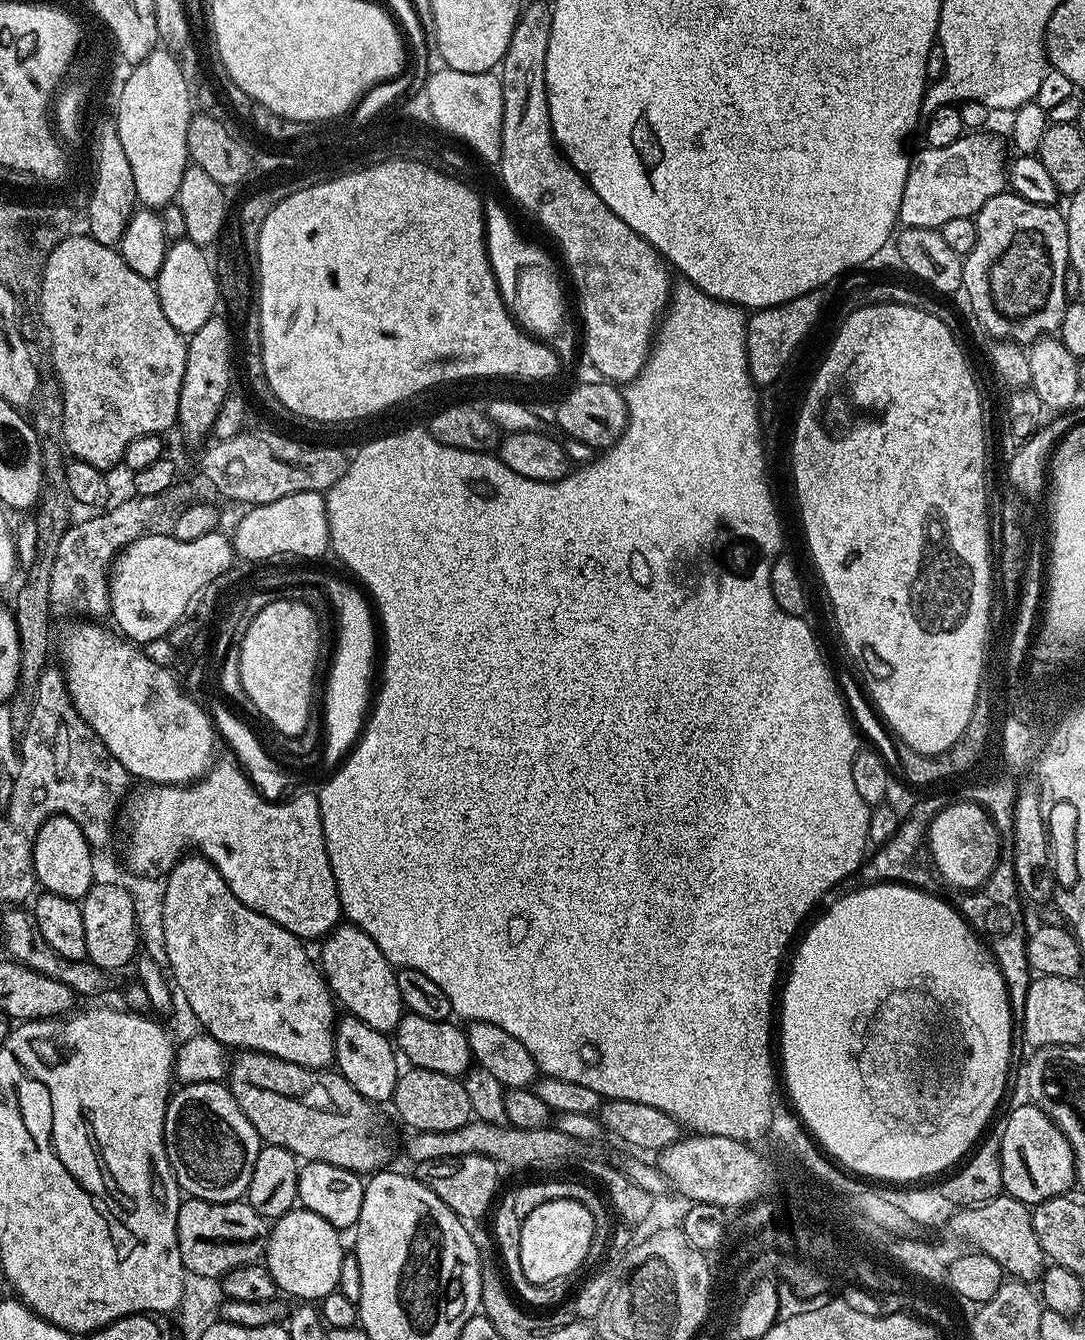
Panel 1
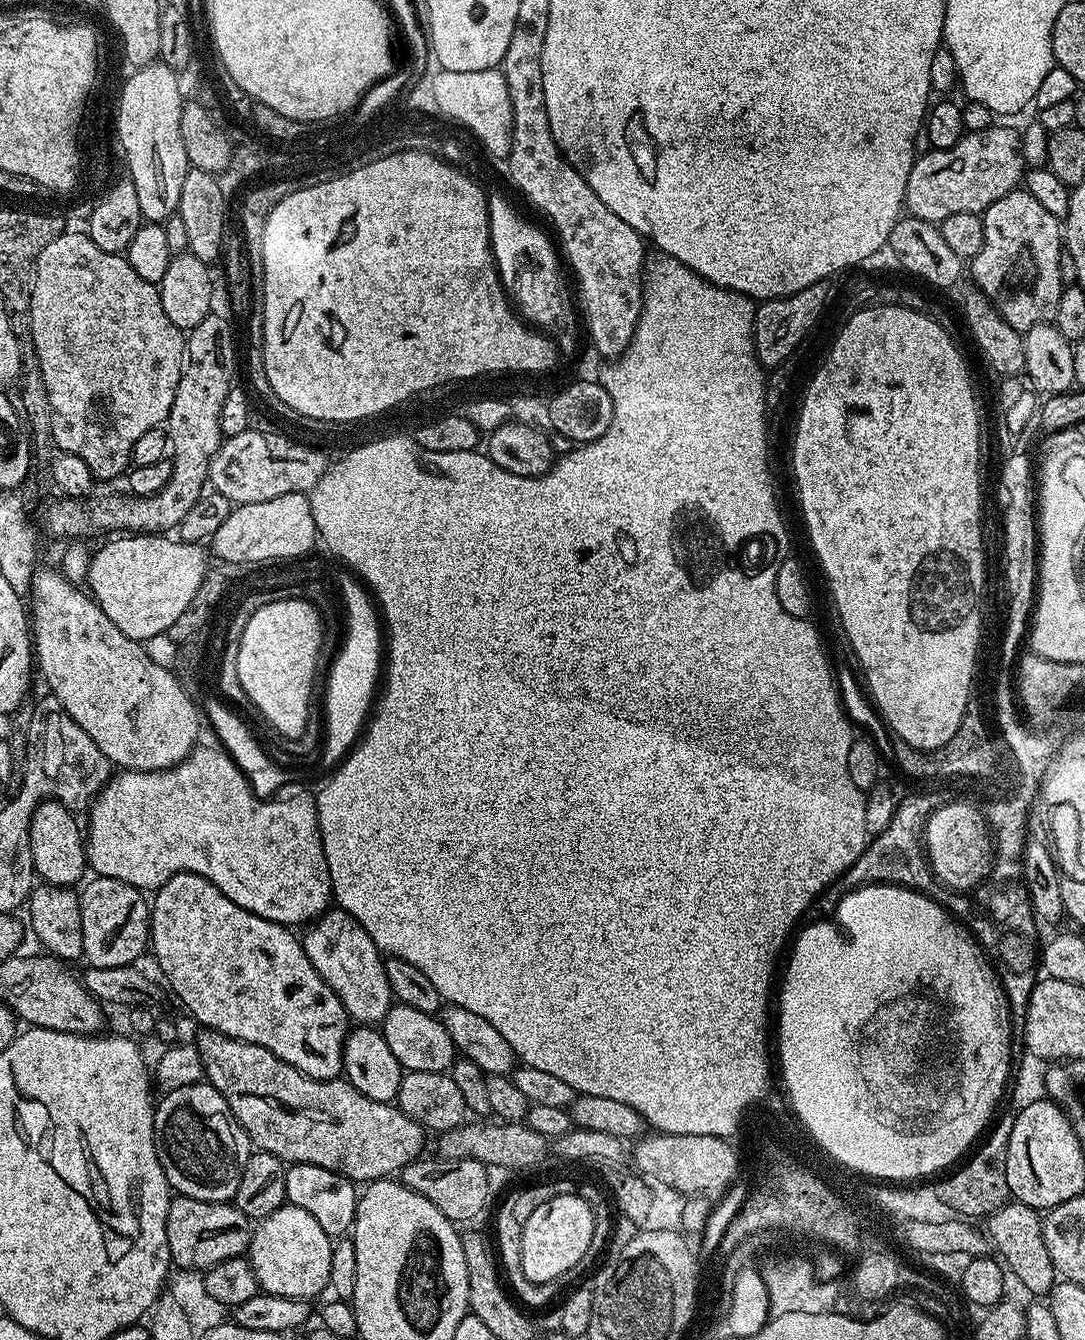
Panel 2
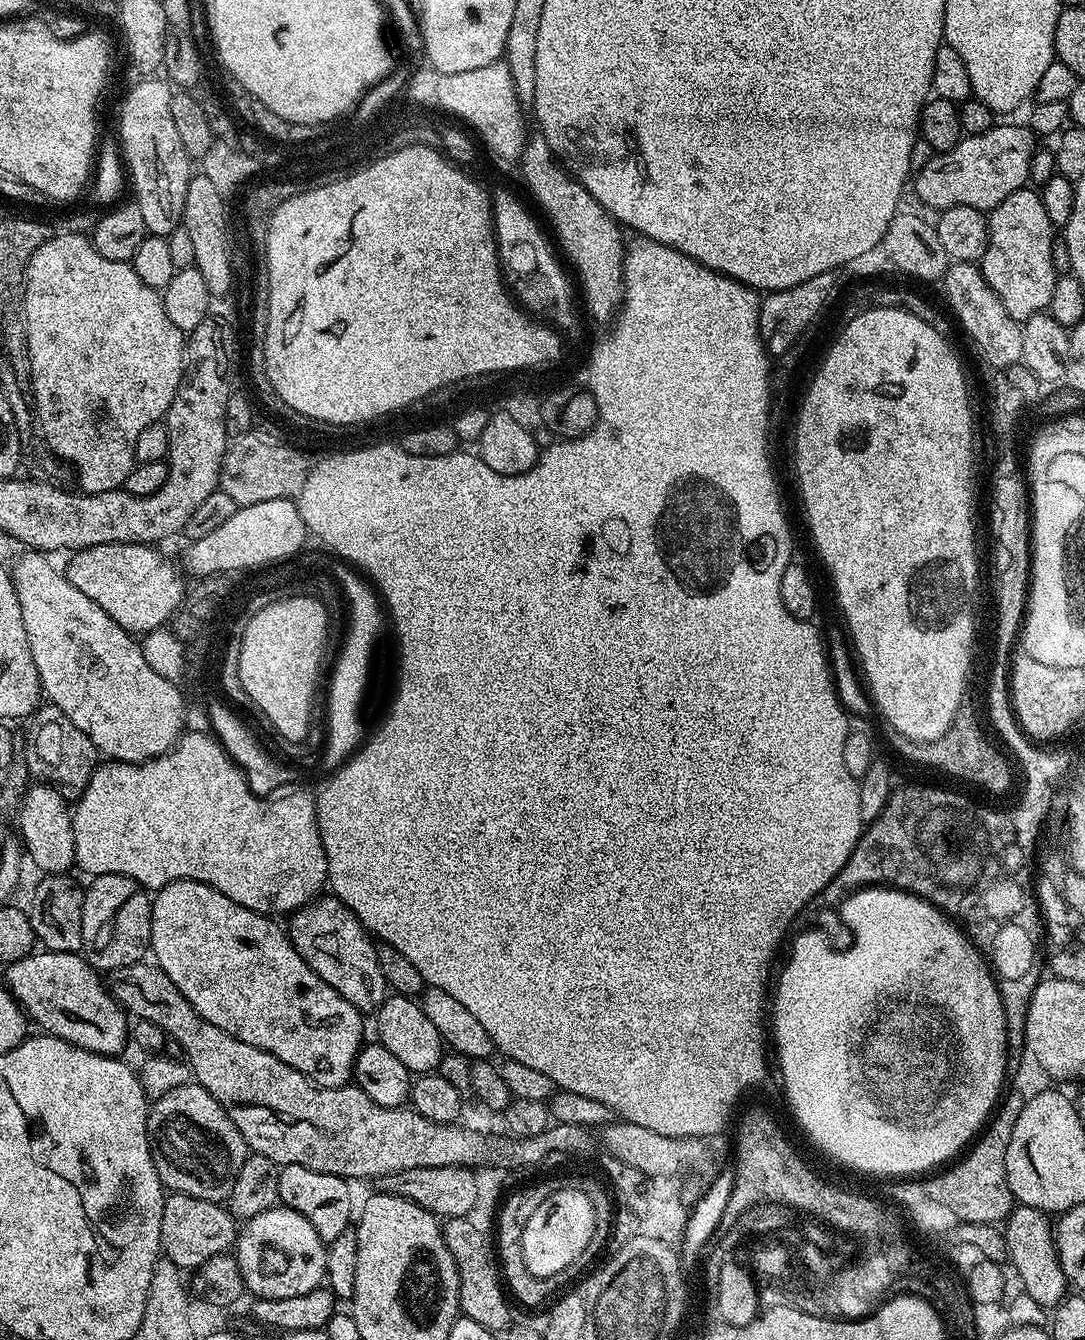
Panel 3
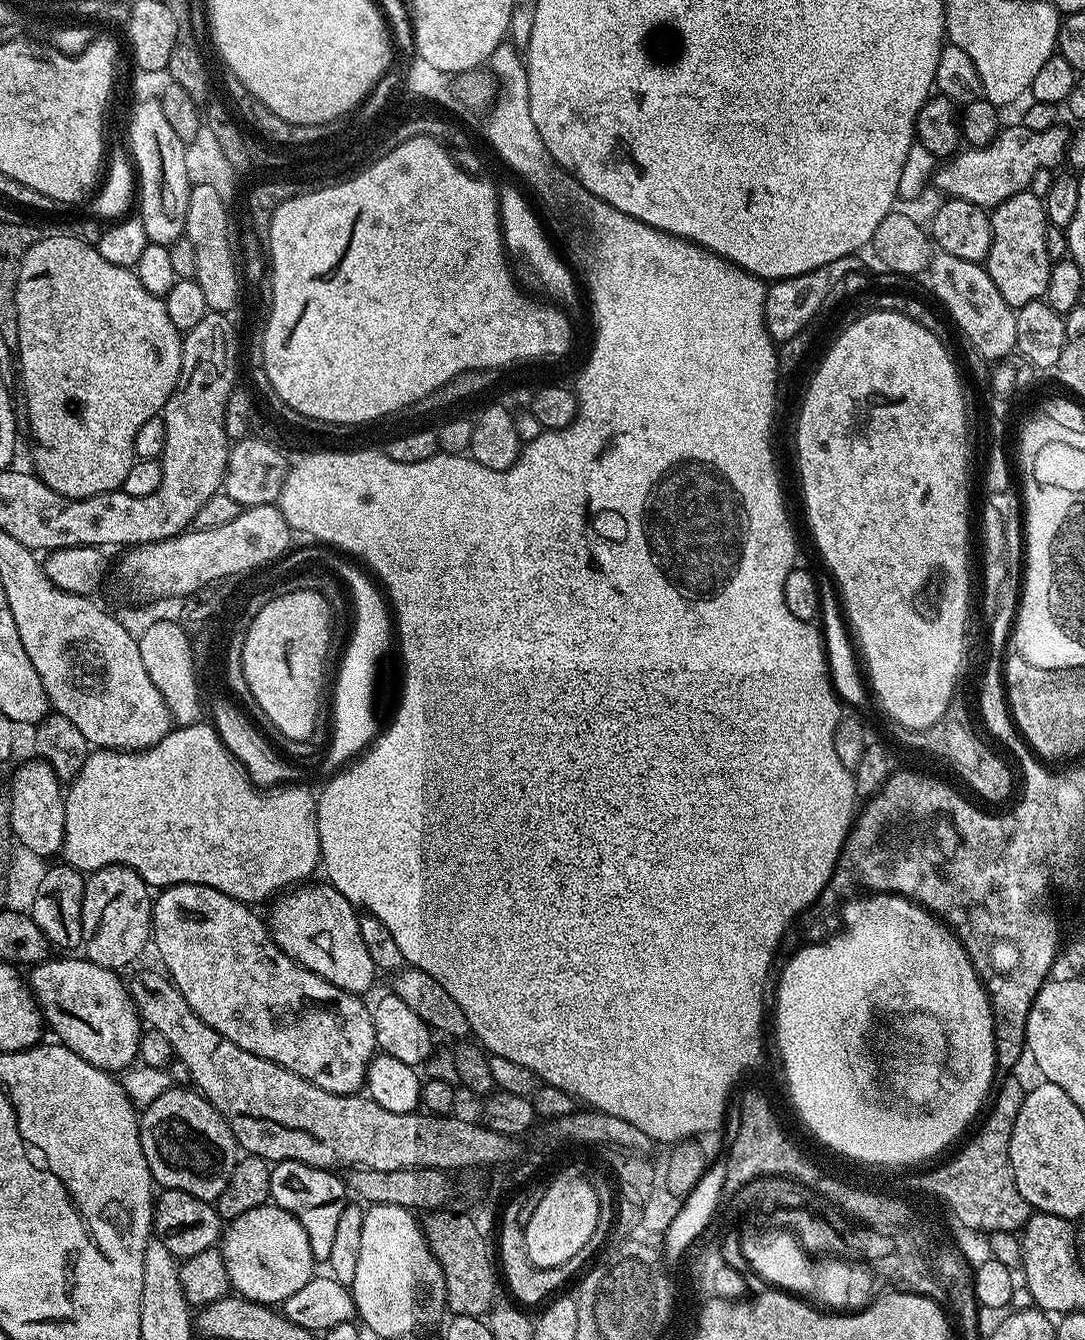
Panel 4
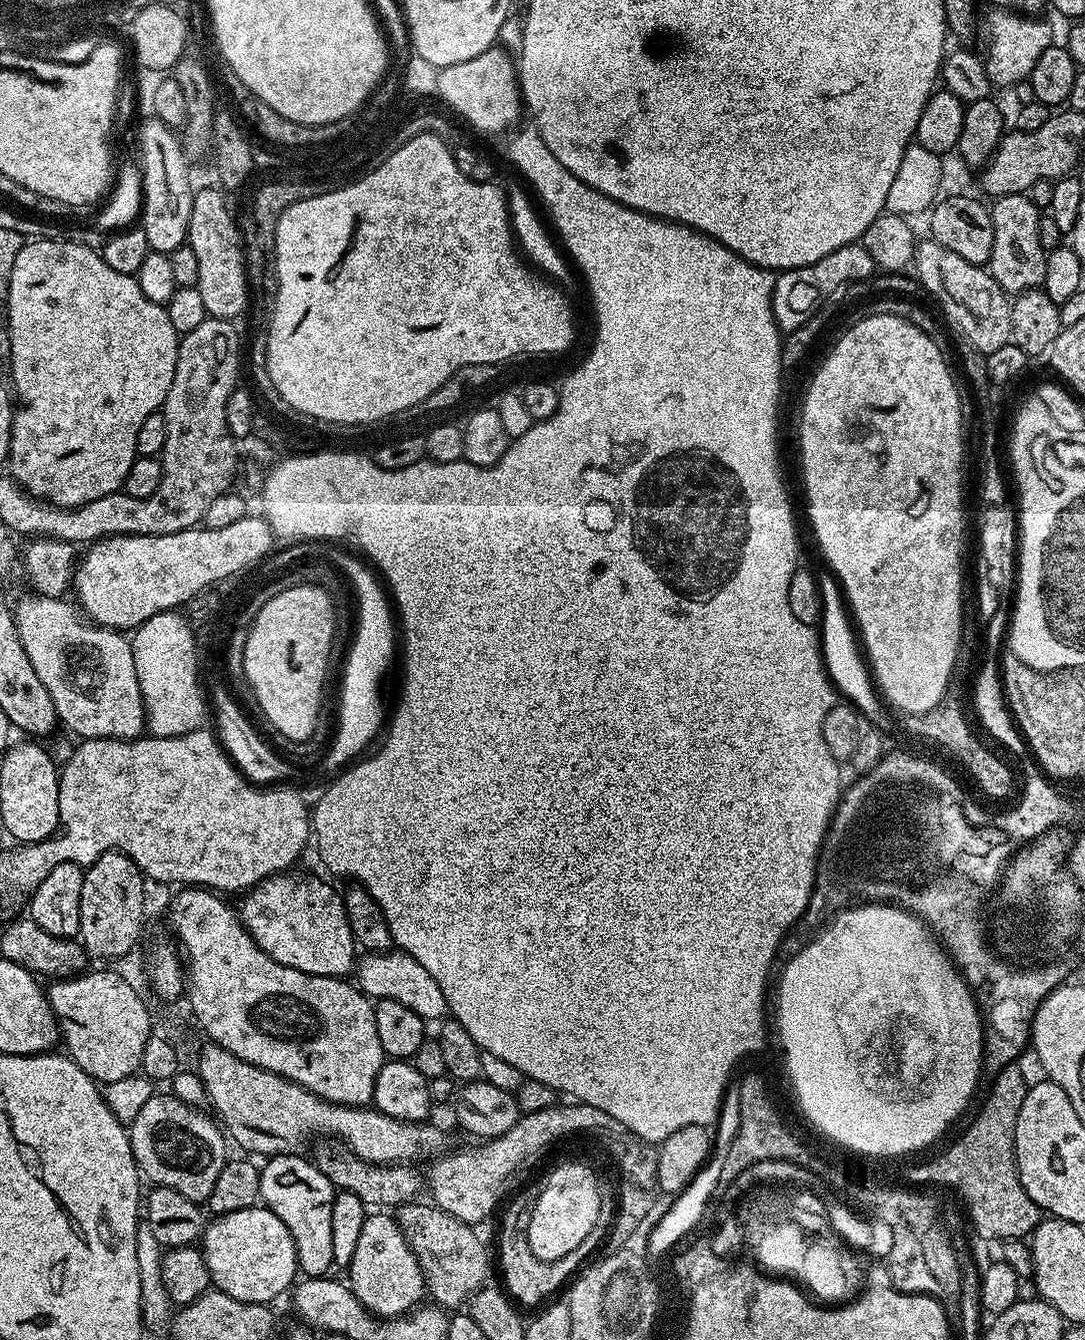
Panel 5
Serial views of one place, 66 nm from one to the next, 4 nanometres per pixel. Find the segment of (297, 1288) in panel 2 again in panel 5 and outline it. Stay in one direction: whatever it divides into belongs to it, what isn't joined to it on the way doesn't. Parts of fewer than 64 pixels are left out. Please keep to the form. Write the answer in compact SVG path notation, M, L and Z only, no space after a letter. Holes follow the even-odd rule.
M263 1206L235 1210L234 1213L209 1219L202 1237L202 1251L212 1279L211 1287L215 1291L230 1294L230 1298L238 1298L238 1302L271 1305L272 1300L278 1299L284 1291L285 1295L298 1280L294 1238L290 1238L290 1230L286 1230L286 1224L278 1218L278 1214Z

